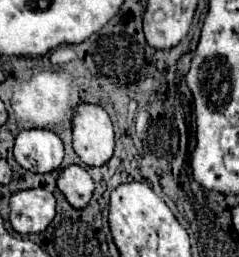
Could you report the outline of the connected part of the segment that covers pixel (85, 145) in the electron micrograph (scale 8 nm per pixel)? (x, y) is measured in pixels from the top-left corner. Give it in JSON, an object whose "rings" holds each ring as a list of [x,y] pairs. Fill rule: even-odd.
{"rings":[[[81,104],[73,116],[73,148],[87,166],[103,166],[113,156],[113,124],[95,104]]]}

